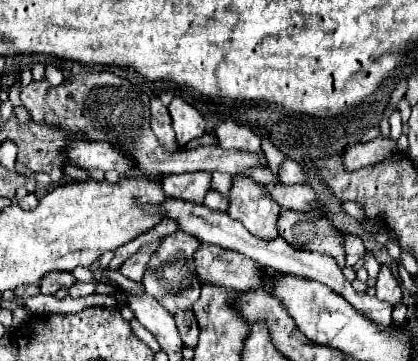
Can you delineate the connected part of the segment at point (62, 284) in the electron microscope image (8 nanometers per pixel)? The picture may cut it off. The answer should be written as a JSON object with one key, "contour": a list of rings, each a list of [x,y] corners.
{"contour":[[[51,271],[49,275],[45,275],[45,279],[41,279],[39,287],[43,295],[53,295],[59,289],[71,289],[75,283],[77,279],[69,271]]]}

